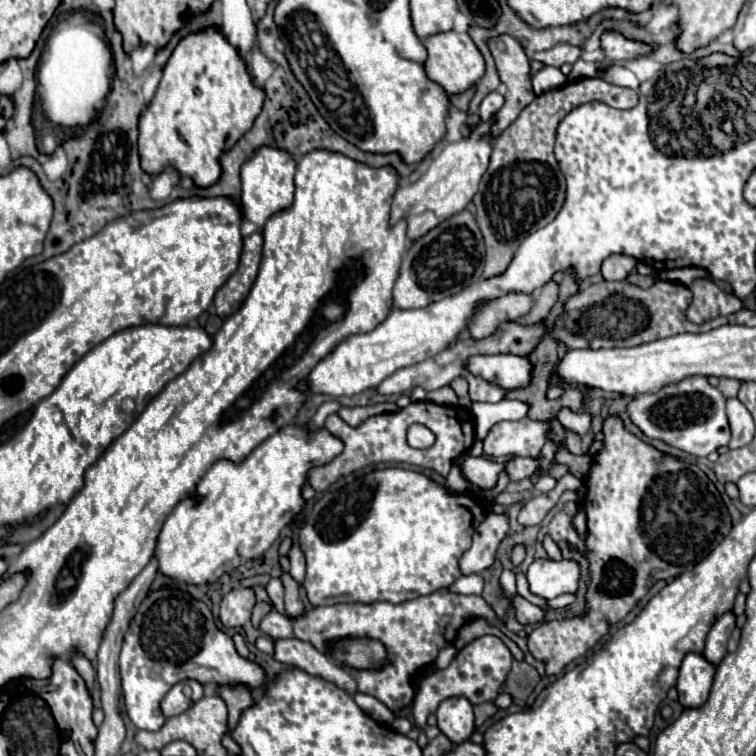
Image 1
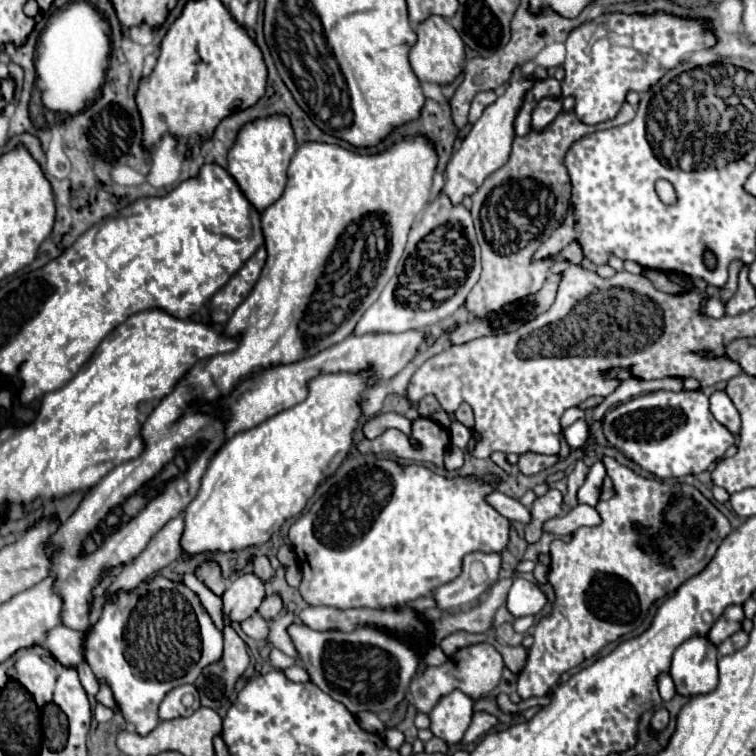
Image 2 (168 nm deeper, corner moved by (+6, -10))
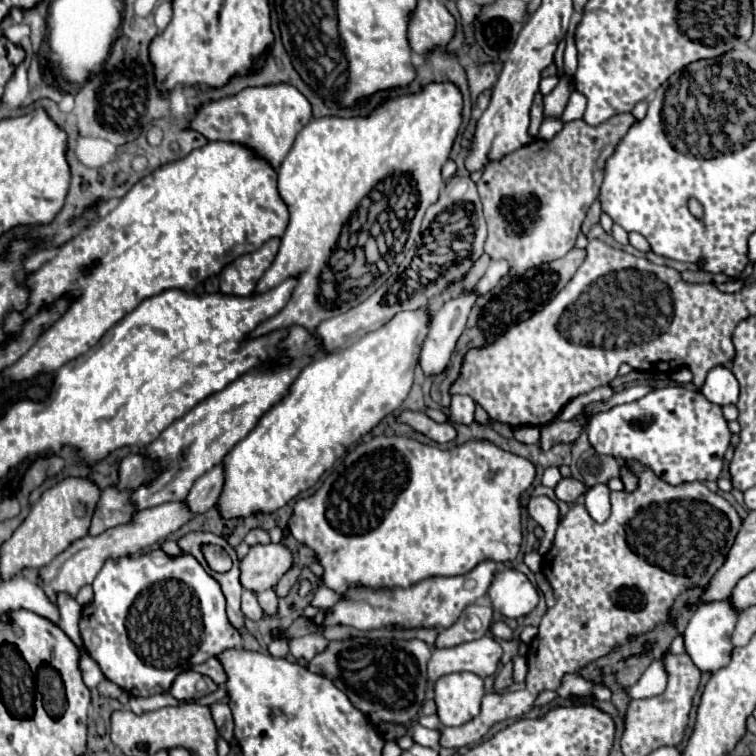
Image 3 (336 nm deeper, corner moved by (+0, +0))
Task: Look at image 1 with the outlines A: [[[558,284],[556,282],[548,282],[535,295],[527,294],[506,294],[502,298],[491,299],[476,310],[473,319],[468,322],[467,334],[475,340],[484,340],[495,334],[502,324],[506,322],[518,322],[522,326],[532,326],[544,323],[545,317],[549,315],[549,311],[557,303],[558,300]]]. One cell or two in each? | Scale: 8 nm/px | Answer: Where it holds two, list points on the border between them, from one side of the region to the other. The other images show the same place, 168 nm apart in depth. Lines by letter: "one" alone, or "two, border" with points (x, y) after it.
A: two, border (535, 295), (530, 309), (516, 321)

